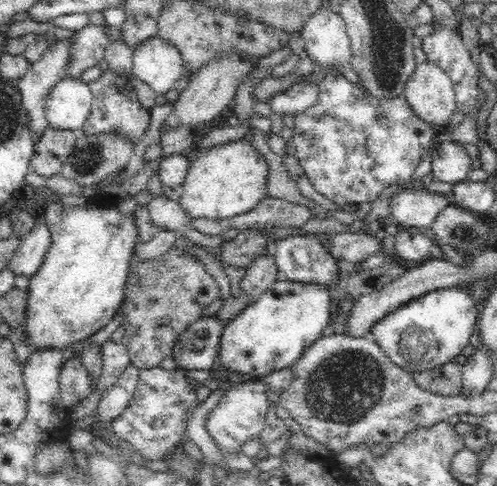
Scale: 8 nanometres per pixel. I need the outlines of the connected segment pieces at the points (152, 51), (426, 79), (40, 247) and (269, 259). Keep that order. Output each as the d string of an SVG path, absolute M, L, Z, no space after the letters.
M158 35L144 40L133 51L133 75L145 82L159 94L174 89L176 81L182 77L182 55L174 44Z
M428 61L415 68L403 94L413 113L436 130L447 128L448 118L457 110L451 78Z
M42 216L36 218L36 226L26 236L21 237L20 242L6 268L12 269L14 274L30 278L42 266L51 244L51 232Z
M266 251L244 269L246 274L241 280L240 288L253 303L277 279L275 255Z

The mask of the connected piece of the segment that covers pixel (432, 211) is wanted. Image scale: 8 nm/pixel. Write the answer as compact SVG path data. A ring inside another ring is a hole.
M405 189L390 198L390 217L401 228L431 228L434 218L450 200L428 189Z

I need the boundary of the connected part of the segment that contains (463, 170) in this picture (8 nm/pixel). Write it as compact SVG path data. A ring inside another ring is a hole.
M445 141L432 157L432 178L452 185L463 181L470 172L471 159L462 144Z

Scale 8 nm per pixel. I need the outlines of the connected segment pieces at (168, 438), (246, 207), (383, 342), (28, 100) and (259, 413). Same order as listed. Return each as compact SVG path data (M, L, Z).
M153 367L140 370L132 401L111 422L113 434L131 444L144 459L150 461L162 460L166 452L181 448L182 436L187 434L186 414L194 409L197 400L197 392L186 382L186 378L186 373L179 368L164 370Z
M244 138L206 148L187 168L179 205L190 218L232 218L248 212L267 196L268 172L266 159Z
M449 286L395 308L374 324L369 334L395 366L412 374L438 368L460 355L463 348L469 346L479 313L480 306L466 289Z
M72 39L56 41L29 66L24 76L15 82L29 117L29 128L33 131L34 142L48 128L44 103L52 86L64 78L70 58L70 46Z
M259 380L242 382L230 390L223 392L223 398L206 418L206 428L212 440L217 444L220 452L241 453L241 448L248 440L258 439L260 432L265 428L265 416L268 412L269 402L266 395L266 387Z

